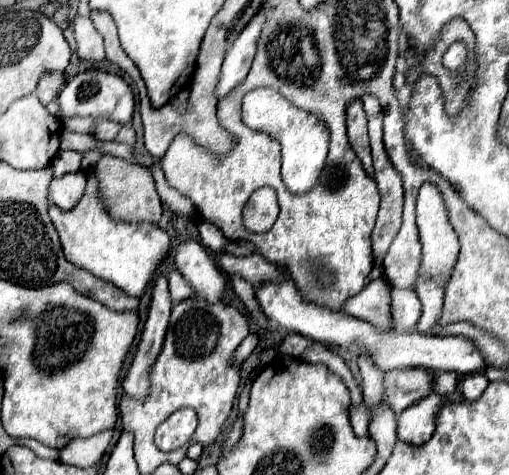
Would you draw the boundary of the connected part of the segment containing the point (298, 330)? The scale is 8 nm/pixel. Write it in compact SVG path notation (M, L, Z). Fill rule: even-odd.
M287 278L279 286L273 282L265 282L257 290L257 302L261 310L265 312L269 324L277 332L289 332L289 334L301 334L311 340L317 340L321 344L333 344L341 348L351 348L357 352L357 348L363 348L371 360L377 364L379 370L395 370L395 368L425 368L429 372L441 372L451 370L457 374L473 374L475 370L483 370L485 362L481 352L463 336L431 336L421 332L379 332L373 324L357 320L353 316L333 312L325 306L305 302L295 288L295 282Z

